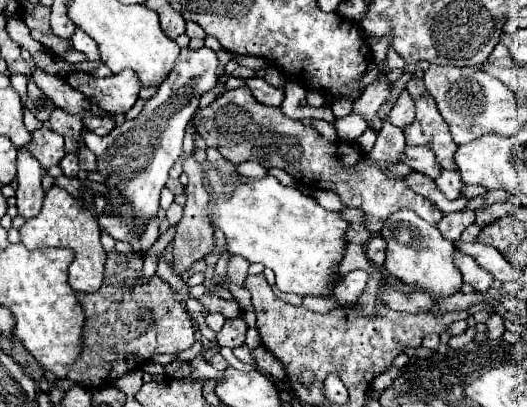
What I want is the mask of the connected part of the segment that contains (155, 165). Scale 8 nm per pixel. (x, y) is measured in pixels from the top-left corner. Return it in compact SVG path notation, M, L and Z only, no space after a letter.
M181 48L181 54L175 60L175 68L159 86L157 94L147 100L141 114L133 120L123 122L113 128L109 136L97 136L91 130L83 128L83 140L91 152L95 152L99 162L99 174L107 180L111 188L119 188L131 206L145 214L147 218L155 216L159 210L159 192L169 178L169 168L177 162L183 150L183 132L187 122L199 108L199 98L203 92L211 90L217 84L215 70L219 60L209 48Z

